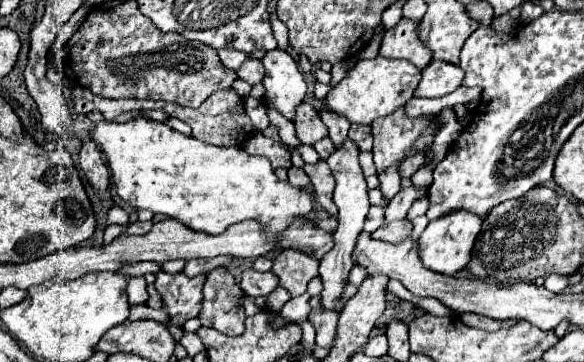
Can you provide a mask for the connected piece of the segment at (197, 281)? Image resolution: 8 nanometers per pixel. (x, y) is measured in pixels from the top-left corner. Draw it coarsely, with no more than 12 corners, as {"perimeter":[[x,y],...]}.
{"perimeter":[[156,273],[170,323],[182,327],[202,309],[206,275]]}

